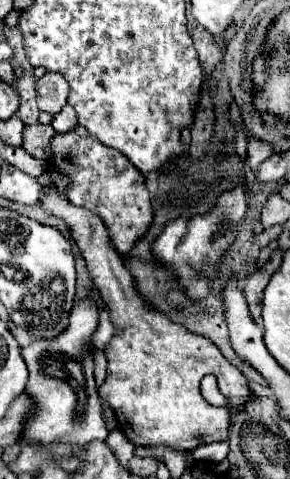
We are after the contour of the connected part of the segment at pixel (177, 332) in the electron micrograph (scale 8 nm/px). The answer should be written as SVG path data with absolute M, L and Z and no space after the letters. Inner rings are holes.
M53 186L43 188L41 206L49 216L61 218L69 226L71 238L81 250L81 256L85 256L89 274L111 312L115 334L105 346L109 366L107 378L99 386L99 396L113 408L119 430L135 446L179 444L169 448L177 448L181 452L229 440L231 412L243 412L245 404L253 396L247 378L225 360L211 340L189 332L185 326L169 320L163 312L153 310L139 298L139 292L133 286L133 276L129 276L123 258L113 248L109 234L105 232L105 224L97 214L69 204L67 196L59 194ZM205 374L215 374L227 406L211 406L201 396L199 384Z

